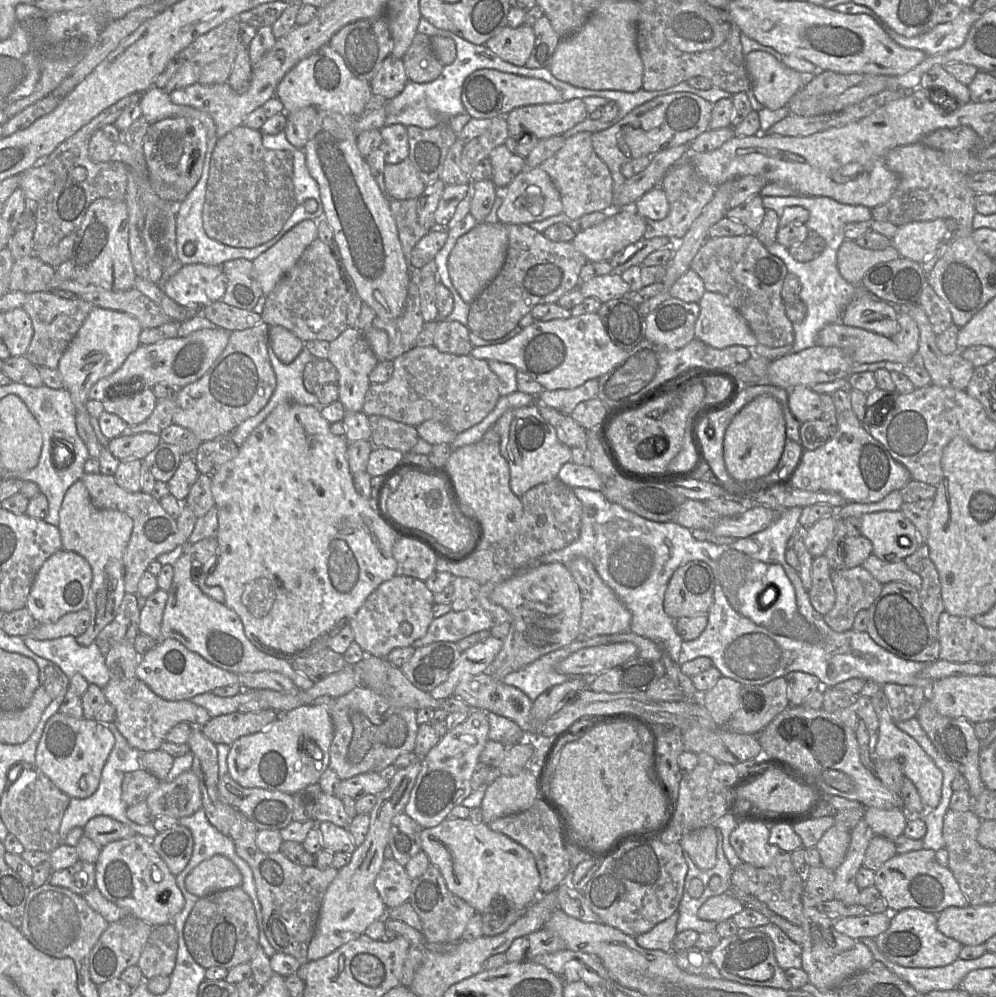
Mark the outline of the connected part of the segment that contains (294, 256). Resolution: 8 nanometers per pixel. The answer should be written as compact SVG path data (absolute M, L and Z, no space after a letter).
M304 220L252 261L264 296L273 290L315 239L318 239L317 223L312 220Z

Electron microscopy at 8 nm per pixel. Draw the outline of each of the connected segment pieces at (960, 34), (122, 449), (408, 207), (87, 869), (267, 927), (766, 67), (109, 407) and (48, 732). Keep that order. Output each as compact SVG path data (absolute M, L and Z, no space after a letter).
M850 1L837 5L834 10L844 14L866 14L873 18L897 44L904 48L921 50L927 56L961 47L972 25L980 18L980 15L974 11L963 10L954 20L939 23L927 33L908 38L891 29L883 19L866 6Z
M143 432L134 435L120 435L109 440L107 449L119 460L143 460L160 443L158 434Z
M390 199L389 207L396 222L401 248L409 264L413 248L430 230L418 222L417 199Z
M78 860L73 866L53 871L48 883L67 888L82 897L96 887L95 863Z
M240 811L231 827L237 855L251 868L261 905L264 933L271 946L278 952L289 954L300 964L308 962L309 943L314 935L322 900L338 870L329 867L325 870L313 866L301 866L288 859L281 851L262 852L256 845L257 828Z
M762 51L745 55L745 67L751 80L751 93L770 110L787 106L793 95L814 77L813 73L798 72Z
M116 385L108 388L106 398L101 401L104 411L117 415L128 426L138 425L149 418L158 400L152 389L144 388L134 394L124 394L126 389L117 388L119 386Z
M58 712L46 723L36 751L36 766L70 798L88 798L98 789L103 767L114 745L115 738L108 725Z

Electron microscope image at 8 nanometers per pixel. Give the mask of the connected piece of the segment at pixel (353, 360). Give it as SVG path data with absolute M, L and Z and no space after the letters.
M348 327L335 340L329 342L329 360L337 369L339 399L346 412L360 412L363 409L366 392L371 384L369 374L378 363L376 356L363 336L353 327Z

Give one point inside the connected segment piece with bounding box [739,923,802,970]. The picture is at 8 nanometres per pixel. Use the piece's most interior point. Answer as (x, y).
(788, 954)

